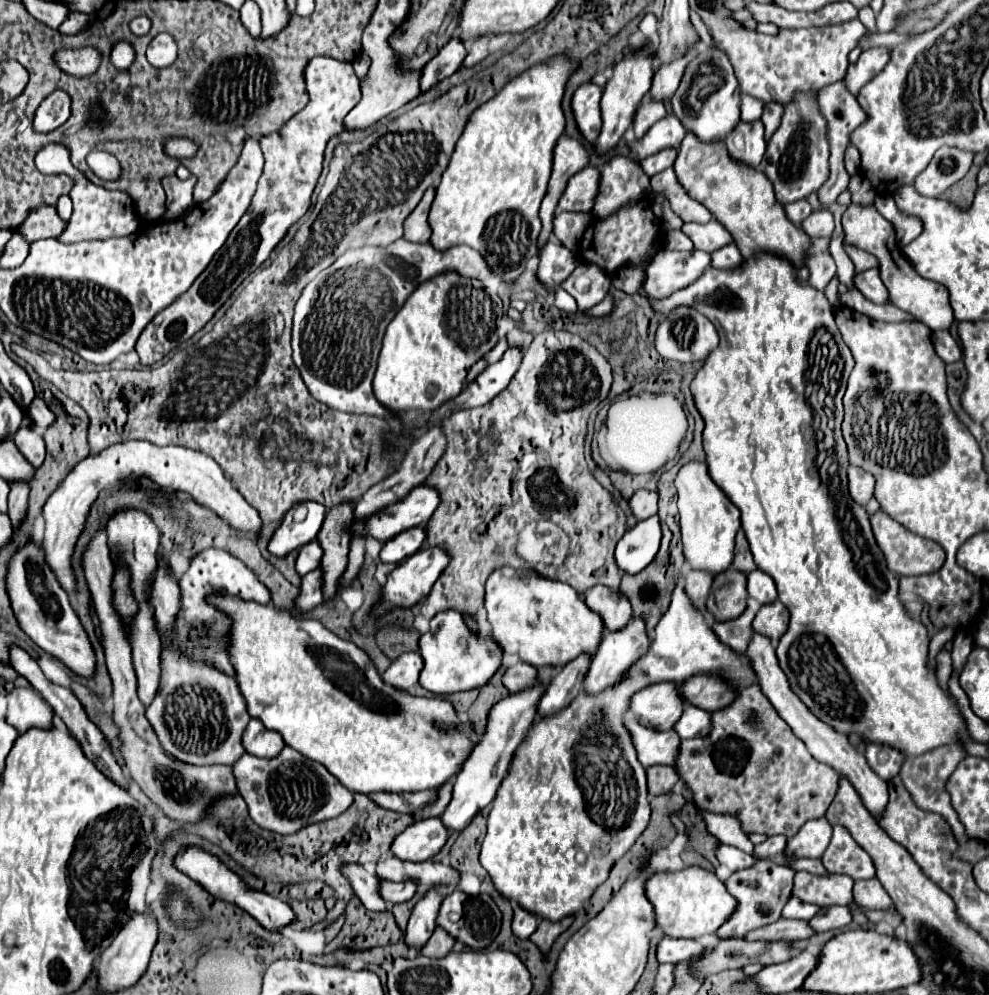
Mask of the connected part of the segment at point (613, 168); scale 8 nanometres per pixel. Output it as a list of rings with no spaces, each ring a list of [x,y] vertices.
[[[613,156],[603,164],[599,194],[595,196],[595,206],[591,212],[595,218],[603,218],[613,214],[627,200],[647,194],[651,194],[651,186],[641,164],[627,156]]]

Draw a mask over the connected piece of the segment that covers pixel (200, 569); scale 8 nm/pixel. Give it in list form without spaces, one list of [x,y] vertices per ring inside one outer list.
[[[209,548],[197,554],[191,560],[191,566],[181,576],[179,586],[183,590],[183,610],[179,610],[179,618],[175,618],[175,634],[163,636],[163,644],[175,650],[185,648],[195,658],[207,658],[207,662],[215,662],[223,674],[231,674],[235,678],[235,670],[231,668],[231,658],[227,658],[227,630],[231,630],[231,618],[207,603],[207,596],[212,594],[235,594],[237,598],[247,598],[253,602],[271,602],[271,592],[255,574],[239,562],[239,558],[229,552]]]

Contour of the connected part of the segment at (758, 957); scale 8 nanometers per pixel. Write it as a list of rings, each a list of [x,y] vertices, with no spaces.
[[[721,940],[711,952],[703,956],[703,962],[695,962],[699,970],[699,978],[707,978],[709,974],[741,968],[745,964],[777,964],[793,958],[793,944],[779,940],[779,942],[743,942],[743,940]]]

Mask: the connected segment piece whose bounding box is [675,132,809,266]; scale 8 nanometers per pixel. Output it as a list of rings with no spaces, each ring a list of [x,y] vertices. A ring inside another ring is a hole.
[[[687,132],[675,160],[675,172],[687,194],[701,202],[713,218],[729,230],[743,258],[751,258],[755,252],[767,250],[783,254],[793,266],[805,262],[809,246],[807,234],[789,222],[765,174],[761,170],[749,170],[743,162],[735,162],[735,158],[727,154],[725,142],[699,142],[695,134]],[[693,152],[703,152],[697,162],[693,162]]]

